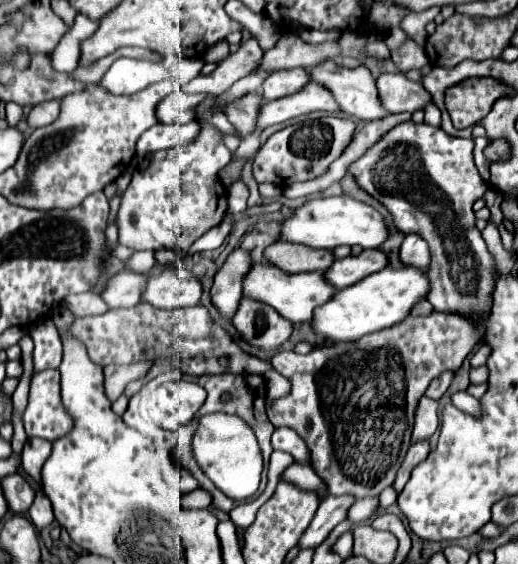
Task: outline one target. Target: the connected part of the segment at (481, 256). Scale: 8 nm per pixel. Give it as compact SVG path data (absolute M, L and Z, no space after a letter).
M413 120L409 122L403 122L403 124L397 124L395 128L391 128L389 132L385 132L377 144L373 144L361 158L357 158L349 170L347 170L355 182L369 194L373 196L375 200L379 200L387 210L389 214L393 216L393 224L399 232L403 232L405 236L407 234L419 234L427 244L429 244L429 252L431 252L431 266L429 266L429 294L427 294L427 300L433 304L435 310L439 312L459 312L459 314L465 314L465 316L471 316L471 318L477 318L477 320L485 320L487 318L487 310L491 310L491 294L495 290L495 260L493 256L489 254L489 250L485 248L485 240L481 236L481 232L475 228L475 218L473 218L473 210L471 206L487 190L487 184L484 180L481 180L477 168L475 168L475 162L473 162L473 138L455 138L455 136L449 136L445 134L441 128L435 128L435 126L429 126L429 124L415 124Z

